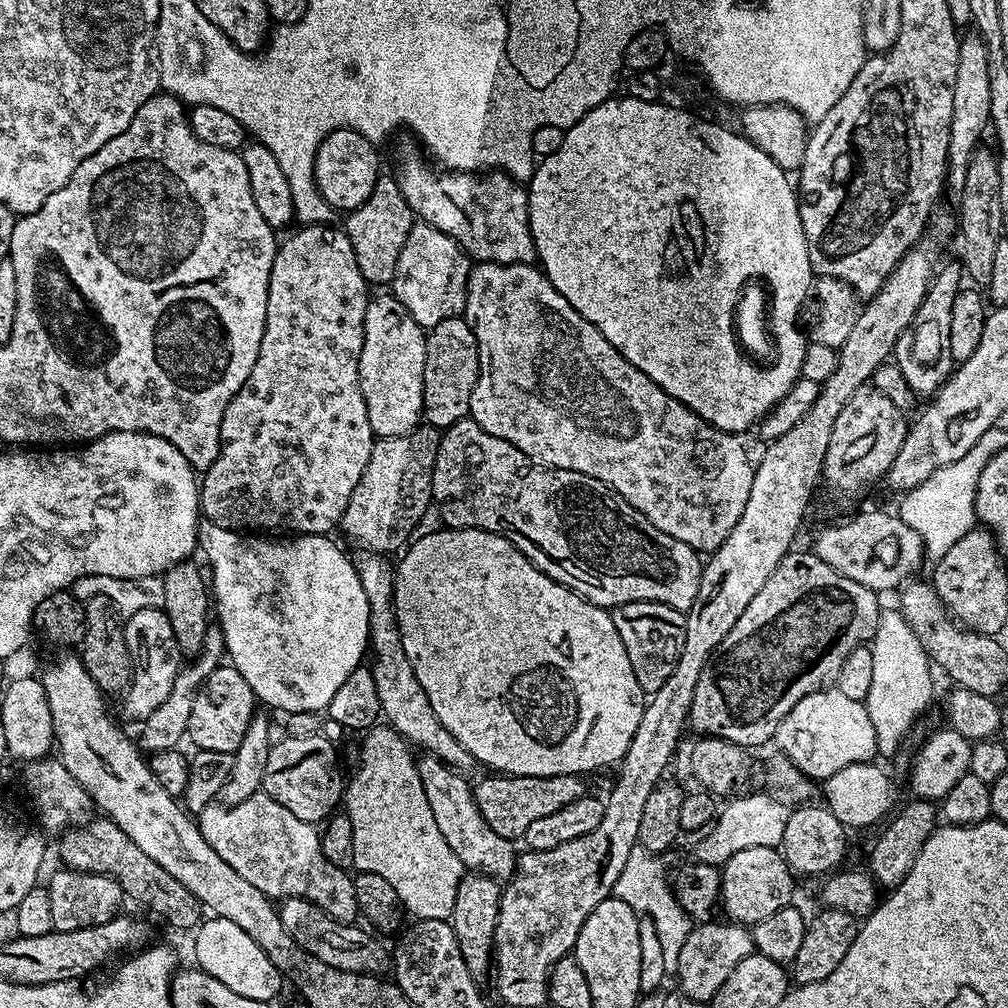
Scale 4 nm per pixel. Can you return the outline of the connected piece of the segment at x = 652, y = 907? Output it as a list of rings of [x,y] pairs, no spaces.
[[[638,843],[630,850],[626,858],[626,865],[613,888],[613,897],[626,902],[637,914],[648,915],[658,934],[658,940],[662,947],[664,970],[668,976],[675,975],[678,968],[678,956],[681,954],[682,945],[692,932],[694,922],[690,916],[682,910],[681,904],[676,900],[675,891],[666,878],[665,857],[658,854],[648,854],[645,846]]]

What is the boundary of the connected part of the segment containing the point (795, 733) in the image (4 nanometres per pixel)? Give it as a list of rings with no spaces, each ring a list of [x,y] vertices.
[[[836,686],[823,688],[820,692],[806,694],[786,718],[778,726],[774,737],[774,744],[780,747],[779,751],[787,756],[792,764],[798,766],[804,775],[816,782],[828,780],[838,770],[846,770],[851,764],[866,764],[877,759],[876,735],[874,734],[874,722],[870,722],[870,714],[866,710],[864,701],[855,701],[844,694]]]

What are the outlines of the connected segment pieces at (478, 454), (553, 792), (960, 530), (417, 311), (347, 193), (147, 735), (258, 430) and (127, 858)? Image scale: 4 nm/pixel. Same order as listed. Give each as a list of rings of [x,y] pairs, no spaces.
[[[471,418],[459,420],[454,422],[454,426],[443,429],[436,469],[432,475],[432,499],[434,507],[440,511],[441,521],[448,528],[477,528],[479,532],[493,532],[495,536],[506,537],[535,568],[542,570],[550,578],[554,578],[571,592],[577,592],[578,595],[589,600],[591,604],[596,604],[599,608],[611,610],[626,602],[658,602],[659,604],[668,604],[672,608],[687,610],[692,607],[694,598],[698,594],[702,560],[695,548],[690,547],[686,542],[678,542],[678,538],[670,538],[670,534],[662,534],[662,530],[658,530],[658,526],[654,526],[654,522],[650,522],[650,518],[646,518],[646,514],[634,510],[634,506],[630,506],[630,502],[626,502],[614,489],[598,482],[598,478],[590,478],[586,474],[578,474],[574,470],[550,468],[547,464],[534,461],[526,454],[522,454],[522,450],[518,450],[518,446],[514,446],[502,438],[494,438],[494,434],[486,434],[486,430],[482,430],[482,426],[478,426],[478,422],[474,422]]]
[[[488,774],[485,780],[475,781],[472,797],[476,799],[478,810],[482,810],[482,818],[502,838],[513,842],[519,841],[530,830],[530,825],[537,818],[547,818],[562,810],[562,806],[570,806],[570,802],[578,802],[586,794],[583,779],[580,776],[509,776],[507,774]]]
[[[995,431],[982,434],[982,438],[978,438],[978,442],[958,461],[942,466],[917,488],[903,493],[904,501],[898,508],[898,515],[902,522],[906,522],[906,526],[910,526],[910,530],[918,530],[929,561],[942,559],[946,550],[950,550],[950,546],[954,546],[954,542],[958,542],[958,538],[962,538],[962,534],[966,534],[977,523],[976,491],[979,475],[986,462],[994,458],[998,447],[996,435]]]
[[[423,222],[413,223],[410,234],[406,234],[406,246],[402,246],[402,254],[398,254],[398,266],[394,270],[394,278],[390,285],[391,295],[406,306],[410,318],[418,322],[421,328],[430,330],[438,326],[438,322],[446,322],[450,318],[460,316],[466,306],[468,293],[468,274],[470,271],[470,257],[460,245],[454,242],[442,230]]]
[[[354,128],[334,130],[320,143],[316,151],[316,185],[320,191],[320,199],[332,208],[341,208],[344,214],[353,212],[366,198],[370,198],[370,190],[374,190],[376,179],[382,175],[380,160],[376,157],[377,145],[367,140]]]
[[[209,626],[206,630],[206,638],[202,641],[202,650],[198,655],[191,657],[181,667],[180,673],[174,678],[174,686],[170,686],[170,694],[166,694],[166,699],[162,701],[162,706],[154,710],[139,725],[140,736],[138,744],[145,753],[161,752],[167,748],[177,747],[188,735],[190,726],[190,714],[194,707],[194,698],[198,698],[198,690],[214,670],[225,663],[226,653],[224,651],[224,635],[219,626]]]
[[[305,223],[285,244],[283,241],[276,249],[274,266],[270,270],[270,290],[266,302],[266,330],[262,334],[262,346],[258,346],[258,362],[254,362],[250,378],[246,378],[242,390],[234,394],[230,406],[226,406],[226,414],[222,414],[220,453],[199,481],[200,510],[203,519],[214,522],[214,526],[252,530],[255,529],[252,528],[255,524],[273,524],[280,534],[327,536],[335,533],[350,502],[350,494],[354,494],[354,486],[358,486],[362,470],[366,470],[366,462],[370,462],[374,437],[370,422],[366,418],[366,398],[362,398],[360,385],[360,355],[364,341],[364,319],[370,299],[370,285],[362,278],[362,270],[358,270],[350,238],[345,234],[343,227],[331,228],[324,223]]]
[[[95,817],[84,825],[67,829],[60,838],[58,854],[69,871],[113,877],[129,901],[142,902],[178,930],[191,931],[200,924],[204,910],[194,894],[147,857],[112,820]]]

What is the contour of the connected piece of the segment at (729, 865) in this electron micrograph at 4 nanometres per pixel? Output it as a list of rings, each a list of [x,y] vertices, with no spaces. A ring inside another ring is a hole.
[[[751,846],[739,850],[720,868],[720,903],[722,912],[733,924],[751,926],[778,914],[778,910],[793,903],[792,895],[796,892],[796,880],[791,866],[784,861],[784,854],[779,847]]]

